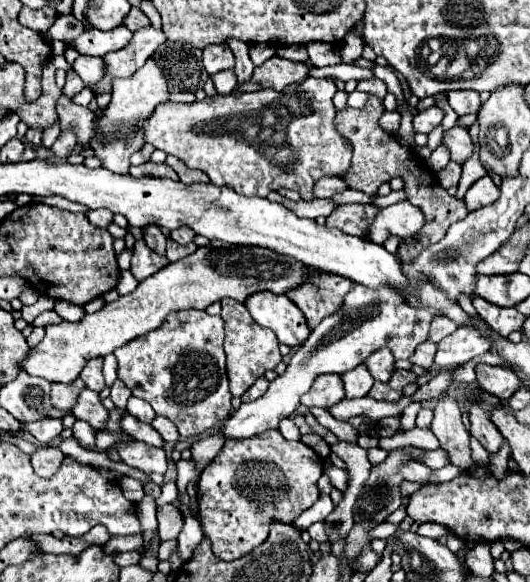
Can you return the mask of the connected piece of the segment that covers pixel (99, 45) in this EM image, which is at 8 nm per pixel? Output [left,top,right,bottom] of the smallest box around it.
[68,26,132,56]

